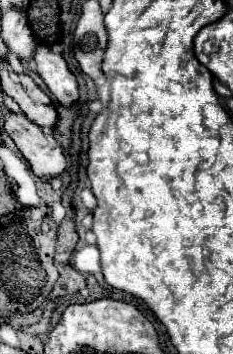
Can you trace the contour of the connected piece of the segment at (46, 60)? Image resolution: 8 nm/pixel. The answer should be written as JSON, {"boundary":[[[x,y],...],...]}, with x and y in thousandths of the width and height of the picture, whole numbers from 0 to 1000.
{"boundary":[[[163,130],[146,153],[146,186],[163,215],[197,232],[197,243],[266,299],[300,305],[335,288],[343,249],[326,215],[258,153],[240,153],[215,130]]]}

